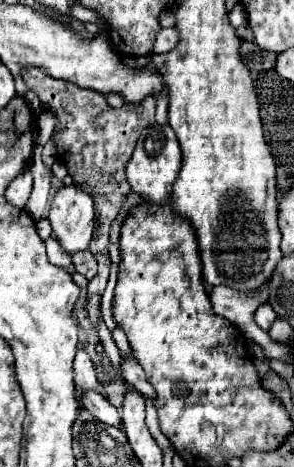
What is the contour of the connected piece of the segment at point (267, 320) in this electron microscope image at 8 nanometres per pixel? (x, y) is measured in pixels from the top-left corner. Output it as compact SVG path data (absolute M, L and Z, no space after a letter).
M261 305L261 307L255 311L255 323L257 323L261 329L265 329L265 331L269 331L269 327L273 325L275 319L277 319L277 315L275 315L275 311L271 309L271 305Z

